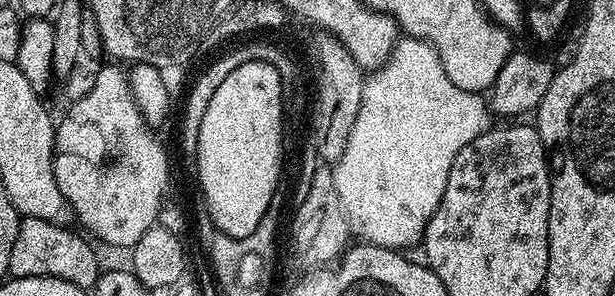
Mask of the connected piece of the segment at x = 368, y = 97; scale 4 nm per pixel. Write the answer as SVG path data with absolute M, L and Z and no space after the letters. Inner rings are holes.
M403 36L386 62L365 78L352 135L348 135L344 155L340 155L333 166L336 195L340 195L351 234L385 249L406 251L409 245L417 246L426 232L426 224L442 202L456 155L460 155L472 139L491 128L490 120L490 107L482 93L469 93L456 87L456 83L448 79L438 52L428 42Z

